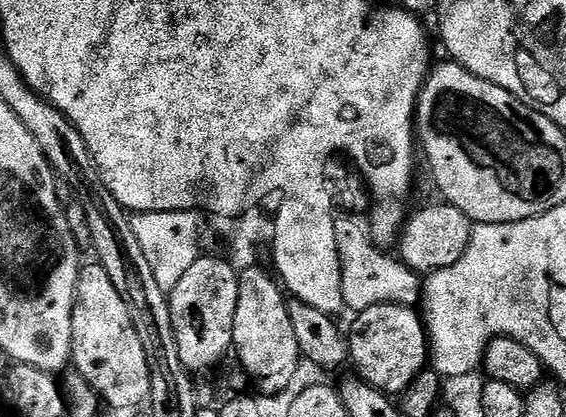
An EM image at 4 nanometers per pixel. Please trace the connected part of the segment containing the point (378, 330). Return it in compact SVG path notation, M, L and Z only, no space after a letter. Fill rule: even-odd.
M403 303L374 305L355 317L352 329L347 329L348 342L347 359L352 360L356 372L363 383L374 386L379 392L403 394L424 371L430 360L428 332L425 328L421 313L414 307L403 308Z

